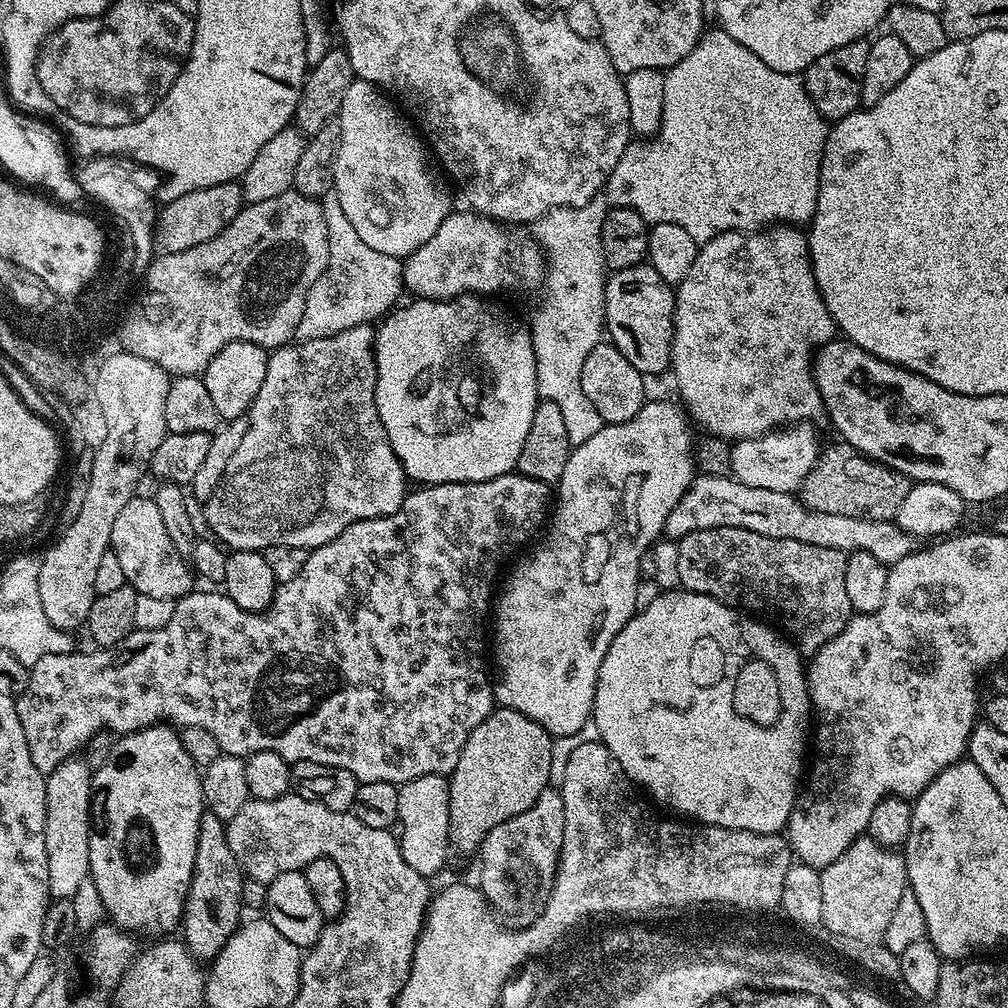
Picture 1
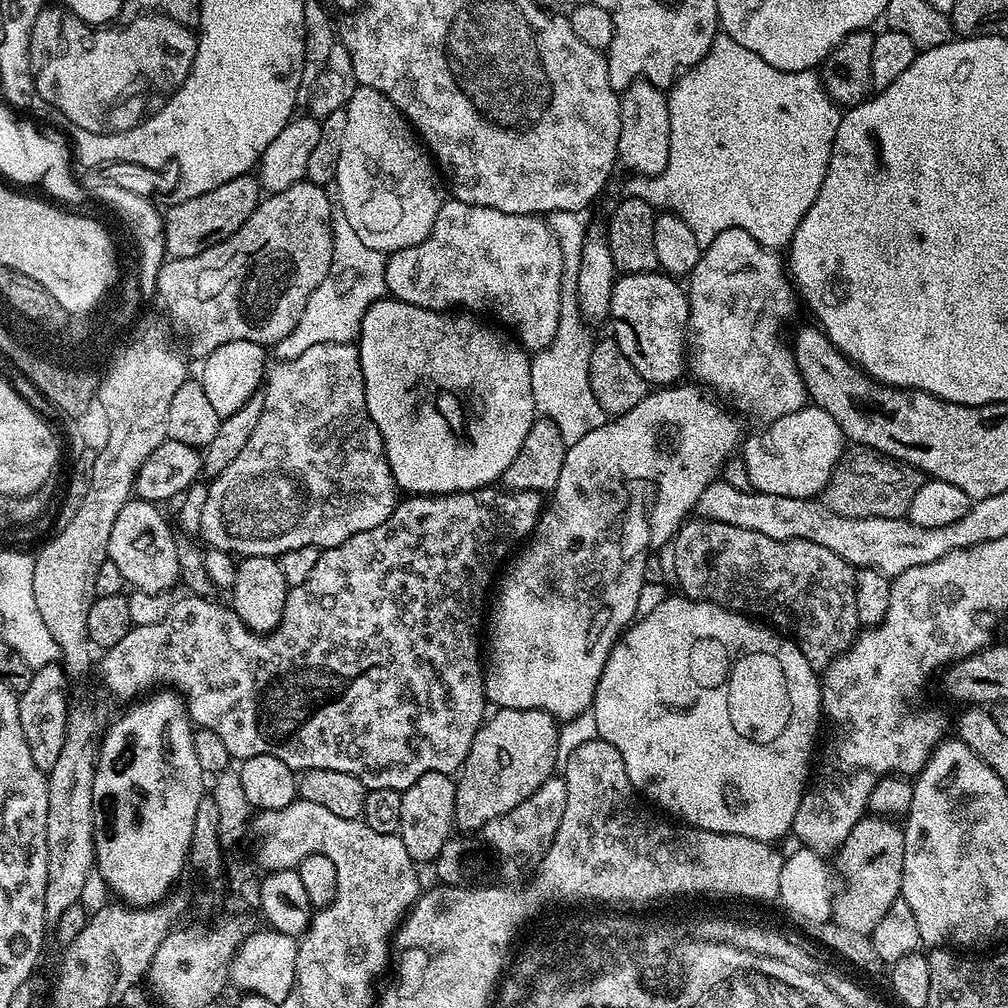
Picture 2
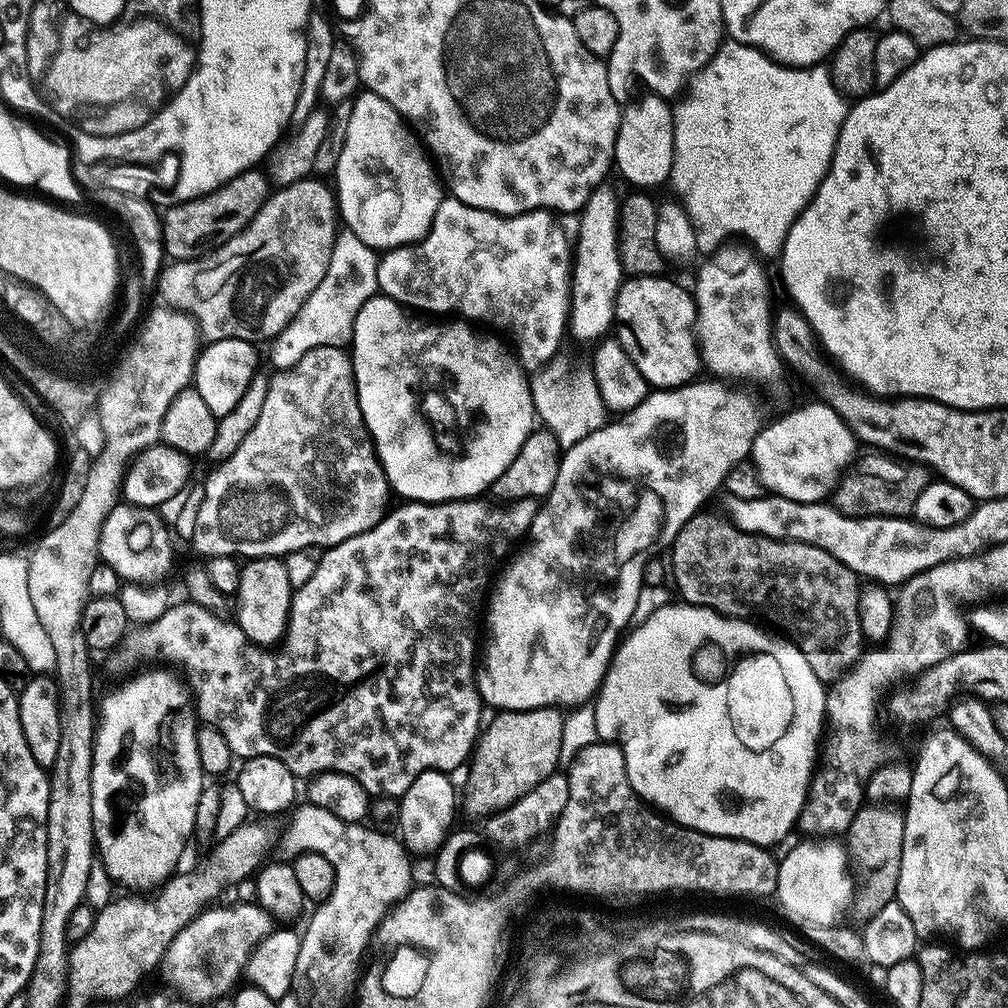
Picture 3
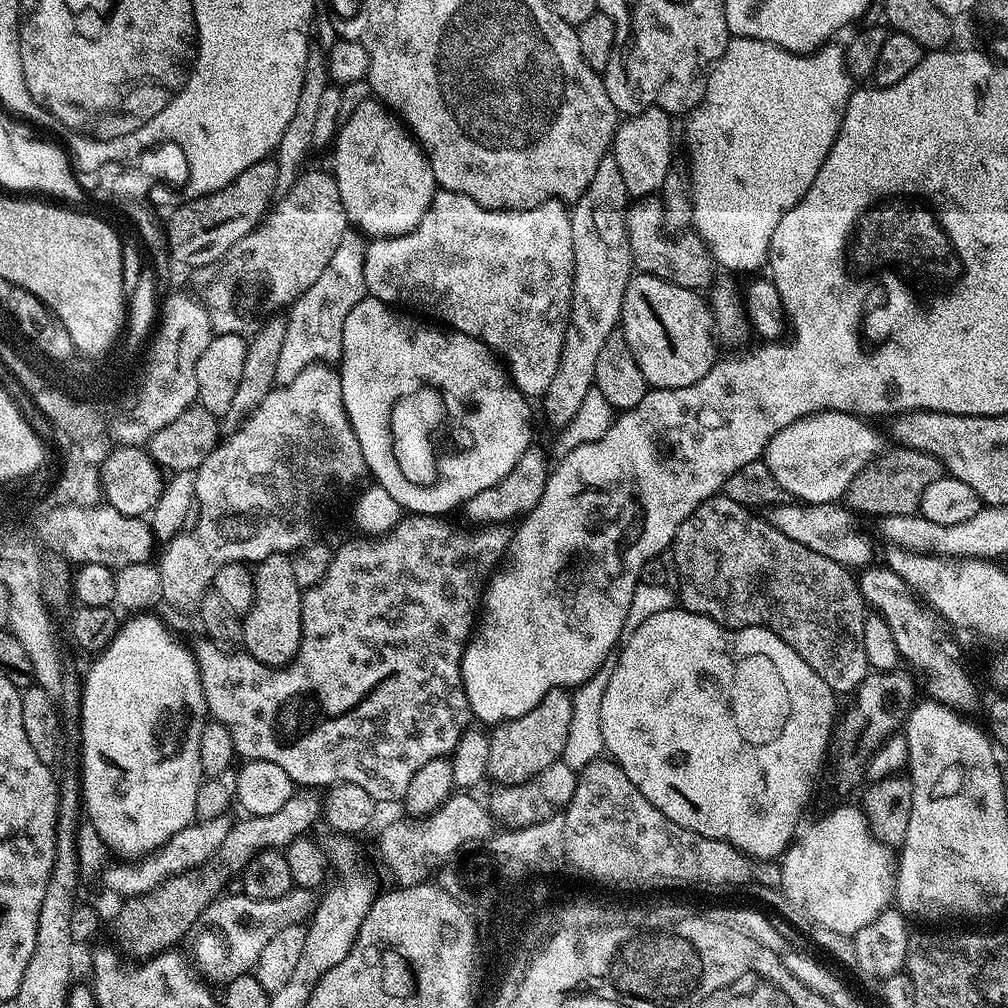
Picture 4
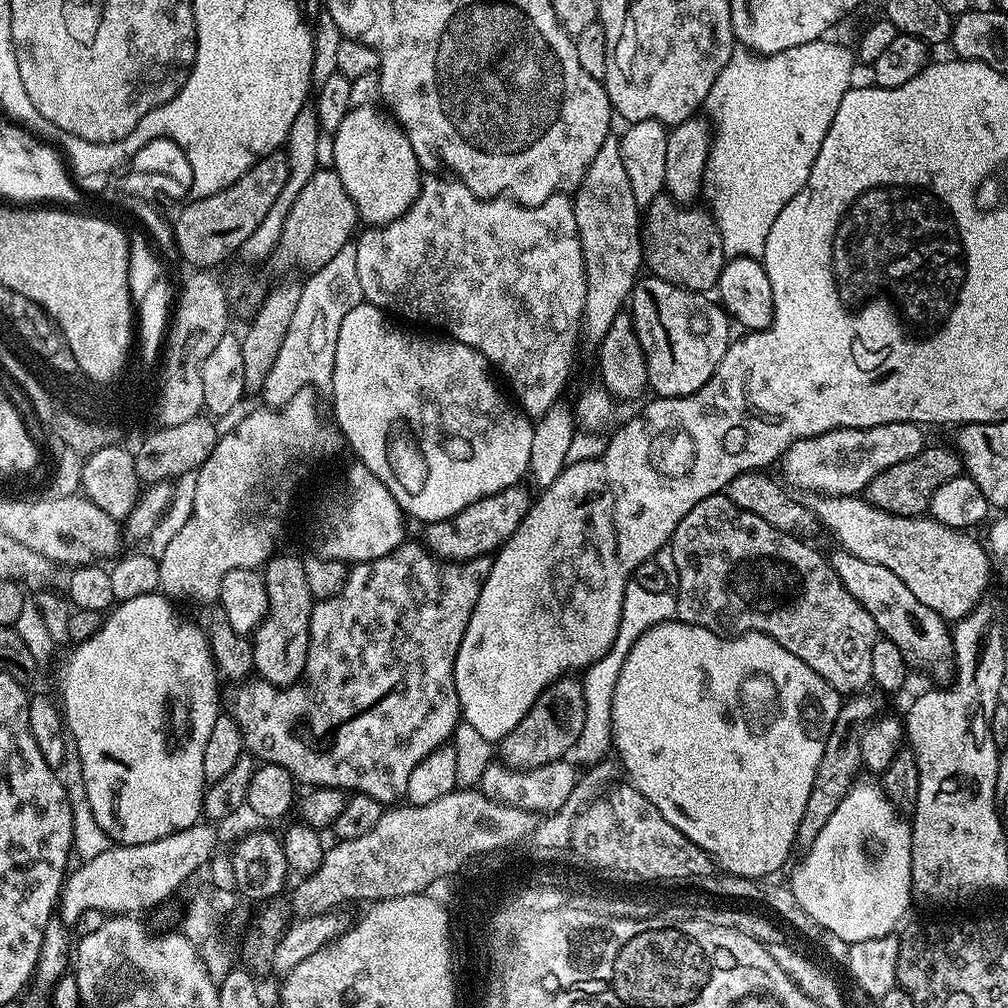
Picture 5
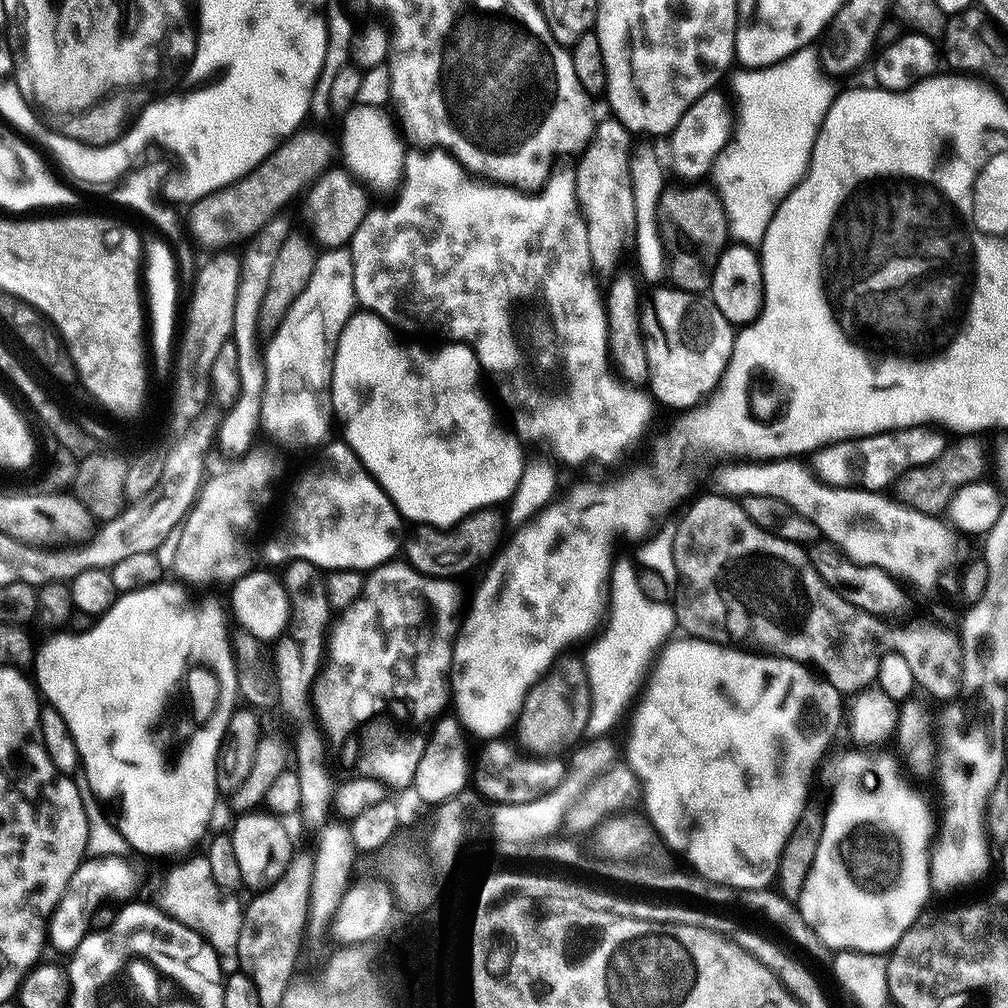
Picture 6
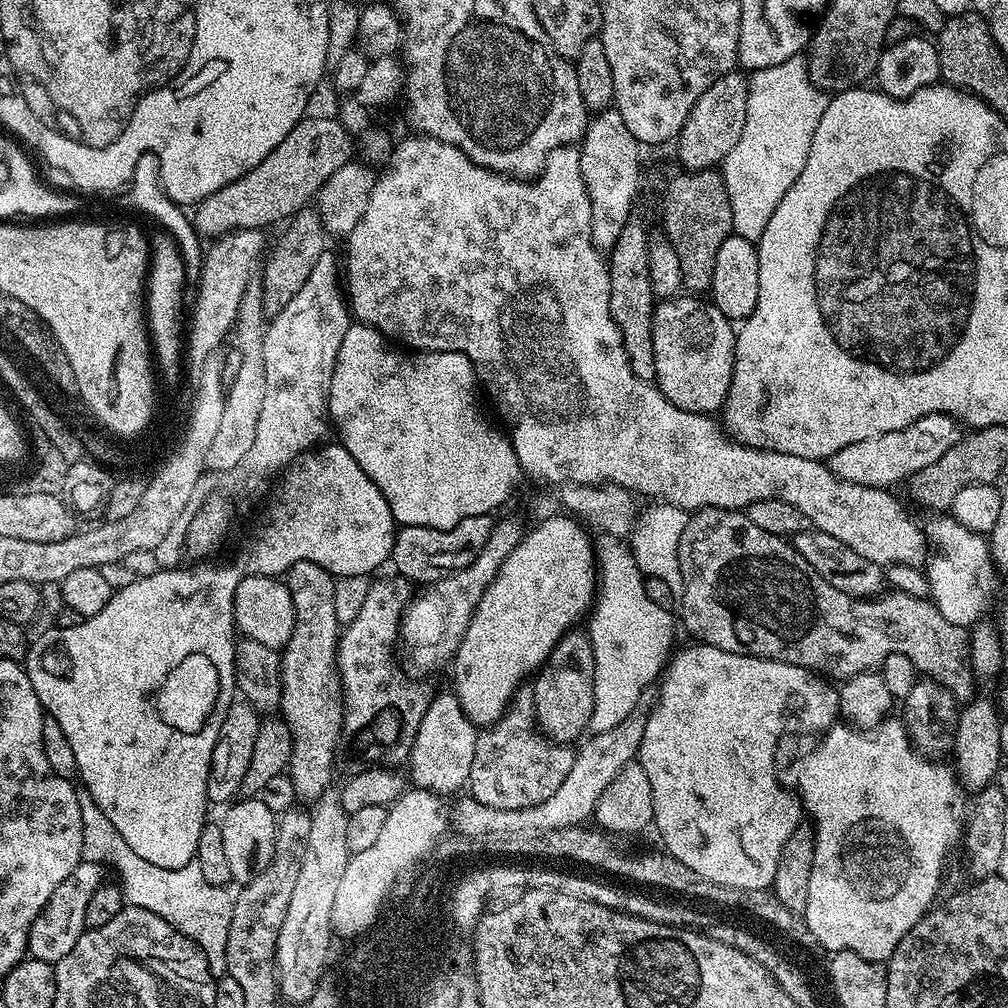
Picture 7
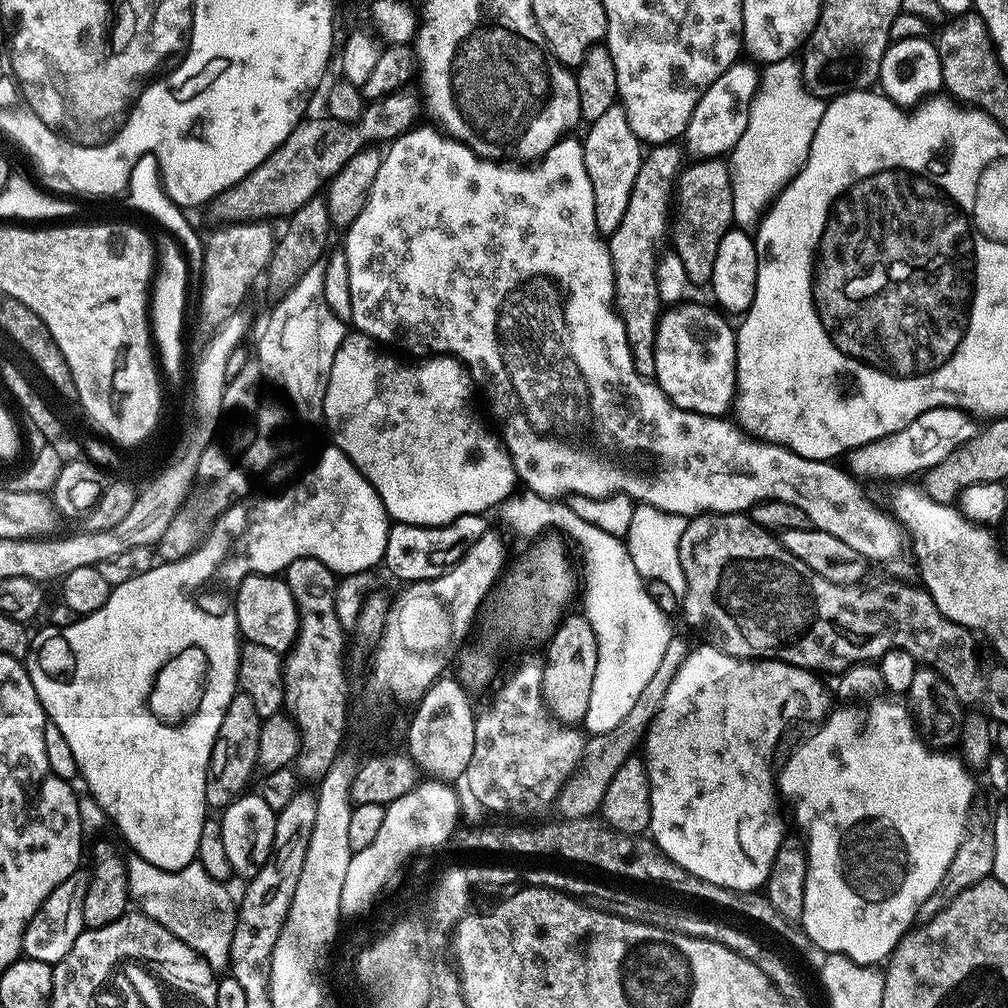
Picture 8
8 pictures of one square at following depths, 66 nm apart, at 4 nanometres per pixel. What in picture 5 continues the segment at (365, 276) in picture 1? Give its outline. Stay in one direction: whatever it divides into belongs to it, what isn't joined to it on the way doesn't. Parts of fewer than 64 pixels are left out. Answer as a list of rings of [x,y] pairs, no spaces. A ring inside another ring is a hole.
[[[350,242],[326,266],[315,269],[308,281],[303,281],[301,298],[295,308],[294,318],[283,339],[282,348],[278,351],[274,362],[276,372],[270,370],[265,384],[268,386],[267,396],[291,396],[308,389],[320,390],[324,380],[332,380],[334,370],[334,354],[338,346],[338,330],[342,330],[342,318],[354,310],[364,300],[362,282],[358,282],[358,258],[355,243]]]

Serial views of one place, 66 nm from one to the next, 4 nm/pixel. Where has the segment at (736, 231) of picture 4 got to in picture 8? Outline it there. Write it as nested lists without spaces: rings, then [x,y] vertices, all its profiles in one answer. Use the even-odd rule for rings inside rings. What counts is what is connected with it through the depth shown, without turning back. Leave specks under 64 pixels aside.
[[[799,59],[779,60],[763,69],[746,131],[730,153],[735,227],[755,229],[772,201],[804,169],[814,134],[822,122],[824,106],[825,101],[804,87]]]

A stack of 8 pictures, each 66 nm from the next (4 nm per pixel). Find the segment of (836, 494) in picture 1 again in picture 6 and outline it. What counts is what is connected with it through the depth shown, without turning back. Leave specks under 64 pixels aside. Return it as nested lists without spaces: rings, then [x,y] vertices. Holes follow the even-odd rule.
[[[972,434],[965,435],[957,444],[949,443],[942,450],[934,462],[926,462],[922,466],[914,466],[906,470],[894,481],[895,499],[919,512],[925,512],[931,516],[943,513],[948,505],[953,493],[957,492],[962,486],[972,484],[981,479],[984,473],[984,452],[979,444],[977,437]]]

